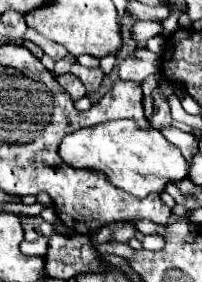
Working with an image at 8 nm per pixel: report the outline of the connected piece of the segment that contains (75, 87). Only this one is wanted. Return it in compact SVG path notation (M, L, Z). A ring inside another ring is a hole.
M62 75L62 87L72 93L72 99L80 99L80 95L86 93L86 87L74 77L74 75ZM68 85L68 87L66 87Z

